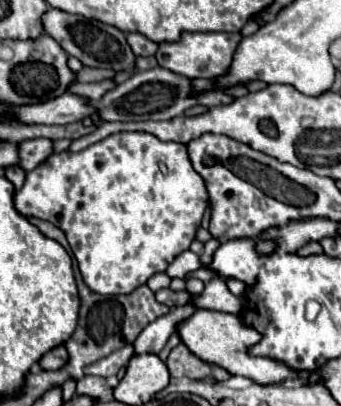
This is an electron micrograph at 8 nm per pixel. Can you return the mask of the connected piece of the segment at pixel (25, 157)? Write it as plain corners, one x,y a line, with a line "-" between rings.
32,139
32,141
22,141
18,145
18,165
24,171
32,171
38,167
48,155
52,155
52,141
50,139

